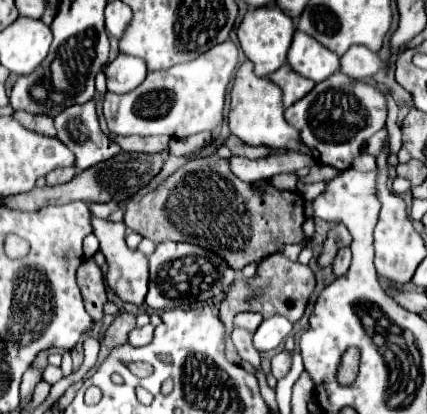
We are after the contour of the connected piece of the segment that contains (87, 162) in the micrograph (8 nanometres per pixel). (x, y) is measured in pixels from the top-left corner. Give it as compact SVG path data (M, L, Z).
M94 101L64 109L54 117L54 123L58 131L56 137L76 155L78 171L120 153L120 147L102 133Z

